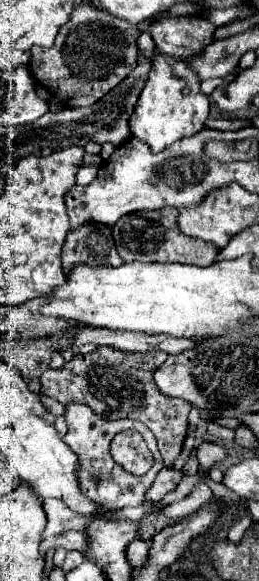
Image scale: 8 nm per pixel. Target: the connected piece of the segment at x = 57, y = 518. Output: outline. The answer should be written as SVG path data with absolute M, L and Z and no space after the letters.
M41 498L45 516L47 516L47 524L45 530L41 534L41 538L51 538L51 536L59 536L61 532L67 530L83 530L85 524L89 524L91 518L85 518L69 508L65 508L65 504L61 504L61 500L53 500L53 498Z

